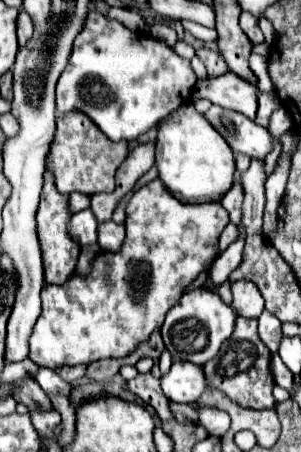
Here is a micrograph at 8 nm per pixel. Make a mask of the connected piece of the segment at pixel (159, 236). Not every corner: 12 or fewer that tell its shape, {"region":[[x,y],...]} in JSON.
{"region":[[160,180],[126,240],[42,288],[28,358],[62,368],[148,342],[218,254],[220,202]]}

